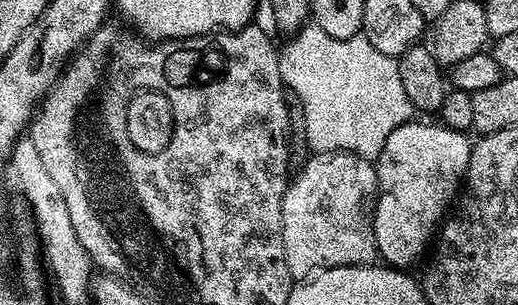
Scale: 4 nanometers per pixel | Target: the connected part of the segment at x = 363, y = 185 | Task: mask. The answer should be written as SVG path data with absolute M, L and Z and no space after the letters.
M332 152L316 153L308 158L296 170L295 176L290 180L289 186L283 195L283 255L287 255L287 271L295 279L305 279L310 275L331 267L340 265L363 265L372 262L378 256L375 235L373 234L373 207L377 199L377 171L372 160L361 157L359 154Z

